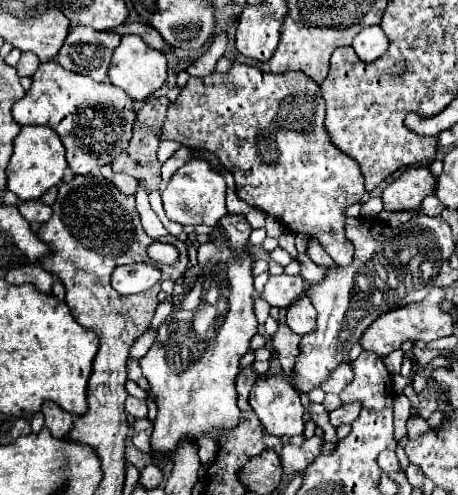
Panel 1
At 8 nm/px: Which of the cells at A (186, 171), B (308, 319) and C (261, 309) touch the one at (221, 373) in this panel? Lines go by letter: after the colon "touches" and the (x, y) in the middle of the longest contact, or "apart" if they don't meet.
A: touches (221, 218)
B: apart
C: touches (255, 314)

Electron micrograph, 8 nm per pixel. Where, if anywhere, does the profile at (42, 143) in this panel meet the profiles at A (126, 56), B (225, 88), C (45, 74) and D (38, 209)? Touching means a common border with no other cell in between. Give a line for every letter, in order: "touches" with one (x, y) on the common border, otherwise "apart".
A: apart
B: apart
C: touches (57, 135)
D: touches (31, 199)

